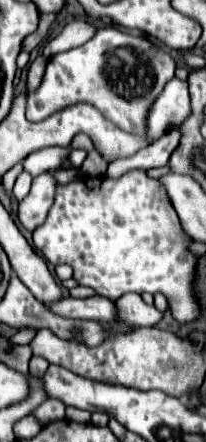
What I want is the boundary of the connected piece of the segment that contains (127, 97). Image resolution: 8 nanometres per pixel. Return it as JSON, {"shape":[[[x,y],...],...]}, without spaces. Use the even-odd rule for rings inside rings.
{"shape":[[[99,27],[97,33],[83,43],[81,47],[69,49],[65,53],[59,53],[49,59],[41,87],[27,95],[27,119],[29,121],[43,121],[53,111],[59,111],[71,103],[95,103],[107,119],[111,119],[117,127],[123,127],[125,131],[143,131],[143,119],[147,117],[147,107],[151,105],[151,99],[163,91],[165,83],[173,79],[175,75],[175,59],[155,41],[149,39],[127,39],[127,33],[115,29],[115,27]]]}

